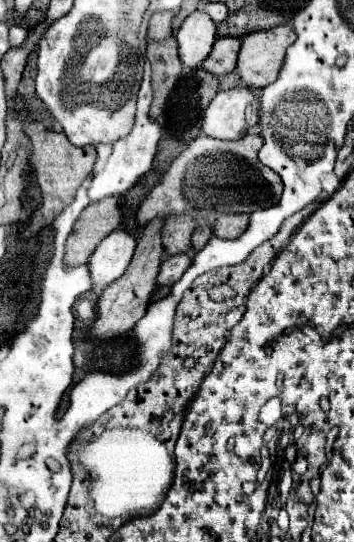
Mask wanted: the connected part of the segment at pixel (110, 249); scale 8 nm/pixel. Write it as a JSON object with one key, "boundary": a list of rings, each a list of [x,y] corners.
{"boundary":[[[123,228],[113,230],[107,238],[101,240],[101,244],[89,258],[89,268],[97,294],[111,282],[115,282],[119,276],[123,276],[123,272],[131,262],[133,252],[135,252],[135,238]]]}

